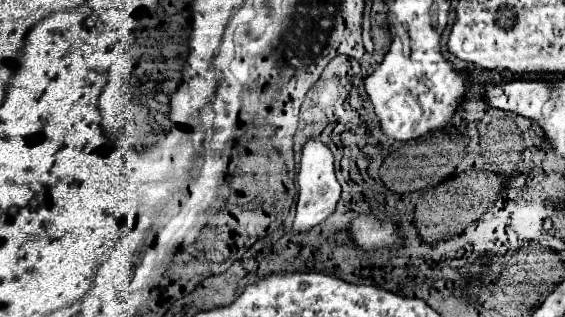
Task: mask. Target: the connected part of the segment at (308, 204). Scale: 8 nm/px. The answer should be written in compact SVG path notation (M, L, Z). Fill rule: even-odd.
M308 140L304 150L302 150L302 160L300 160L300 172L298 172L298 206L296 206L296 218L292 222L292 232L302 234L312 230L314 226L318 226L320 222L324 222L336 208L338 200L340 200L340 184L336 180L334 174L334 158L332 152L326 144L316 142L316 140Z

